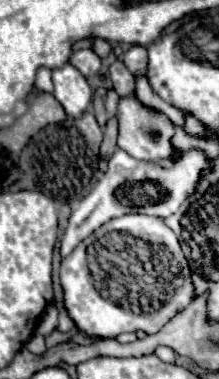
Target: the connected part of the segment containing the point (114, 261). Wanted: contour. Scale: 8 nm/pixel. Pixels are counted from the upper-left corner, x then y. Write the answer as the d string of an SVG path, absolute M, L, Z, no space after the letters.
M126 214L102 224L62 260L64 304L88 336L116 338L122 332L158 332L192 302L190 268L176 234L156 216Z

